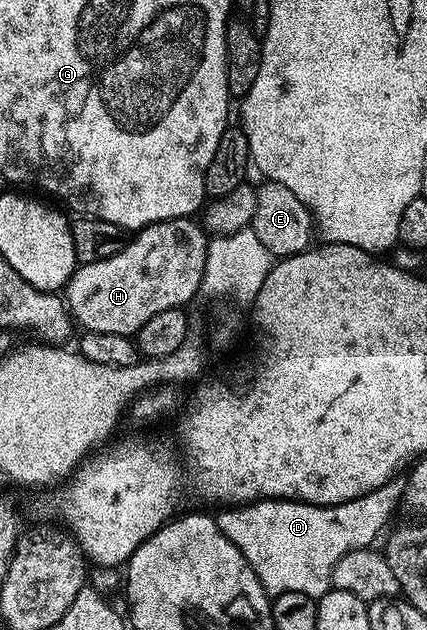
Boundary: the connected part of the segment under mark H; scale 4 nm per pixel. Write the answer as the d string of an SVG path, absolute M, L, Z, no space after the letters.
M193 218L169 219L142 228L127 242L120 253L108 257L104 261L84 263L75 271L73 278L64 288L64 298L72 312L73 318L79 324L83 323L86 331L100 333L120 333L133 336L156 313L164 313L164 309L173 307L185 308L186 302L195 294L201 292L202 279L206 275L207 232L201 222Z

